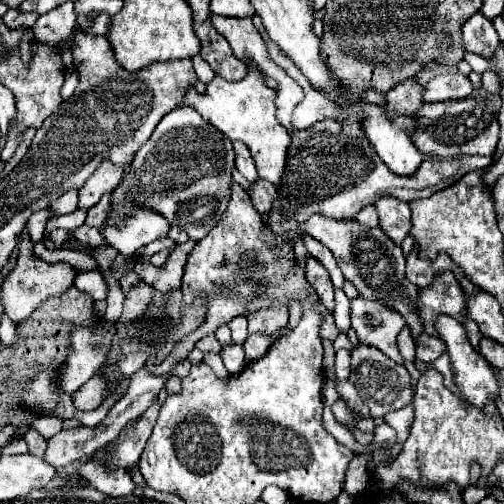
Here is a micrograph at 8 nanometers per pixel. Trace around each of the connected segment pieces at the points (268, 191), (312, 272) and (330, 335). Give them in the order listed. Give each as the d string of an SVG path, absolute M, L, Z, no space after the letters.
M258 179L250 185L250 191L248 191L254 207L258 213L266 213L270 209L270 203L272 199L276 197L276 187L270 185L270 181L266 179Z
M308 255L308 259L306 259L306 279L308 279L308 283L314 287L314 291L318 293L320 303L322 303L326 309L333 312L335 306L334 285L332 285L332 281L330 281L330 275L328 275L328 271L324 269L324 265L322 265L318 259L310 257L310 255Z
M320 305L320 311L322 311L322 315L324 315L324 321L322 321L322 339L330 339L330 341L334 341L336 337L338 337L338 329L336 329L336 325L334 325L334 317Z

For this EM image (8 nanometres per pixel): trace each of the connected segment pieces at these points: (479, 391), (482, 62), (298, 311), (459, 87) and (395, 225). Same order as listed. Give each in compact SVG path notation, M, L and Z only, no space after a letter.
M438 317L436 321L436 329L440 333L440 339L446 343L446 351L450 355L450 369L454 371L454 383L460 387L462 395L474 405L474 407L486 407L486 403L490 401L498 401L500 397L500 385L498 379L494 375L494 371L490 369L488 361L482 359L480 353L476 353L466 337L464 327L452 319L452 317Z
M464 53L464 61L468 61L472 71L478 71L478 73L484 73L486 69L492 67L492 63L488 59L484 59L480 55L472 55L472 53Z
M292 301L289 306L289 321L287 328L282 332L281 336L286 335L288 331L292 330L299 323L302 316L302 306L297 301Z
M446 73L434 77L426 85L424 101L448 101L448 99L464 99L472 93L472 83L462 73Z
M382 197L376 203L376 211L378 227L386 233L386 237L400 245L410 229L410 205L396 197Z

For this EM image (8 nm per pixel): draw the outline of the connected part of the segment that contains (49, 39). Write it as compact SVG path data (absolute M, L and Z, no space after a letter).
M66 2L40 15L32 30L33 33L35 32L35 38L41 43L55 47L73 36L74 27L76 27L74 3Z

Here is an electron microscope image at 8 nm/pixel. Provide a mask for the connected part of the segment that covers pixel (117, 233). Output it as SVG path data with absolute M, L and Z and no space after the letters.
M138 209L124 227L106 227L102 235L112 247L130 257L138 247L166 237L169 229L168 221L160 214L150 209Z

